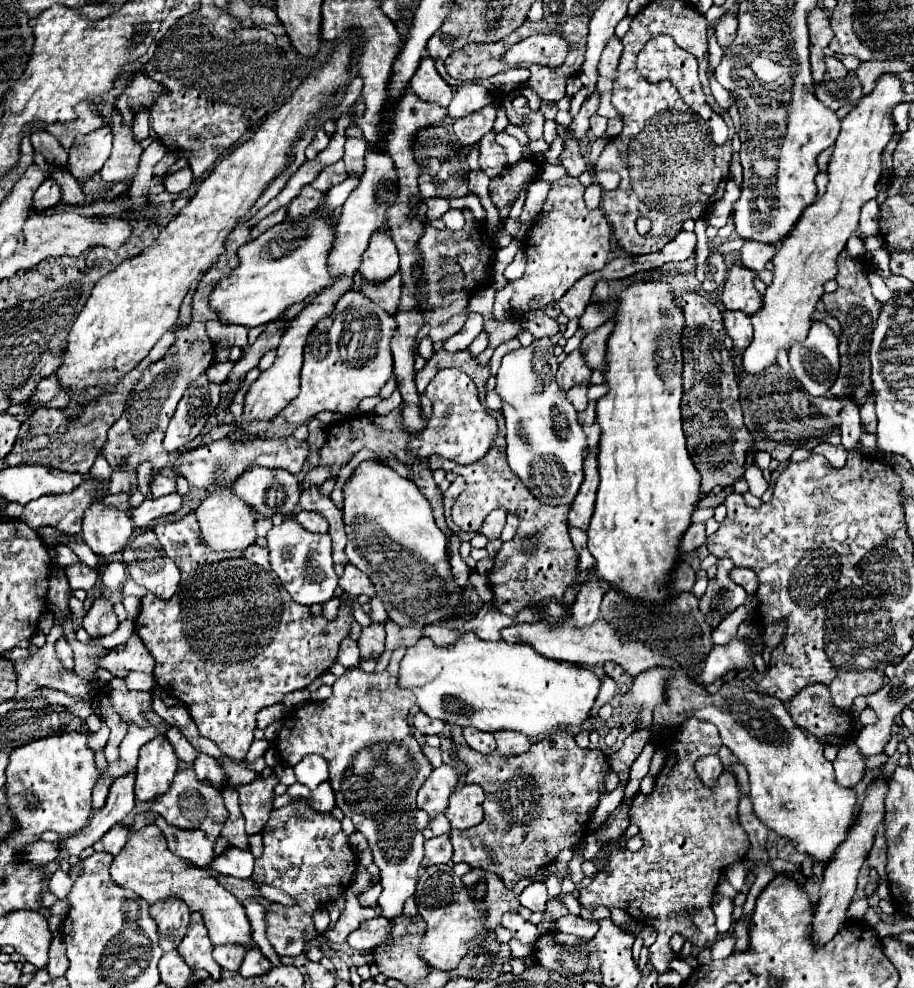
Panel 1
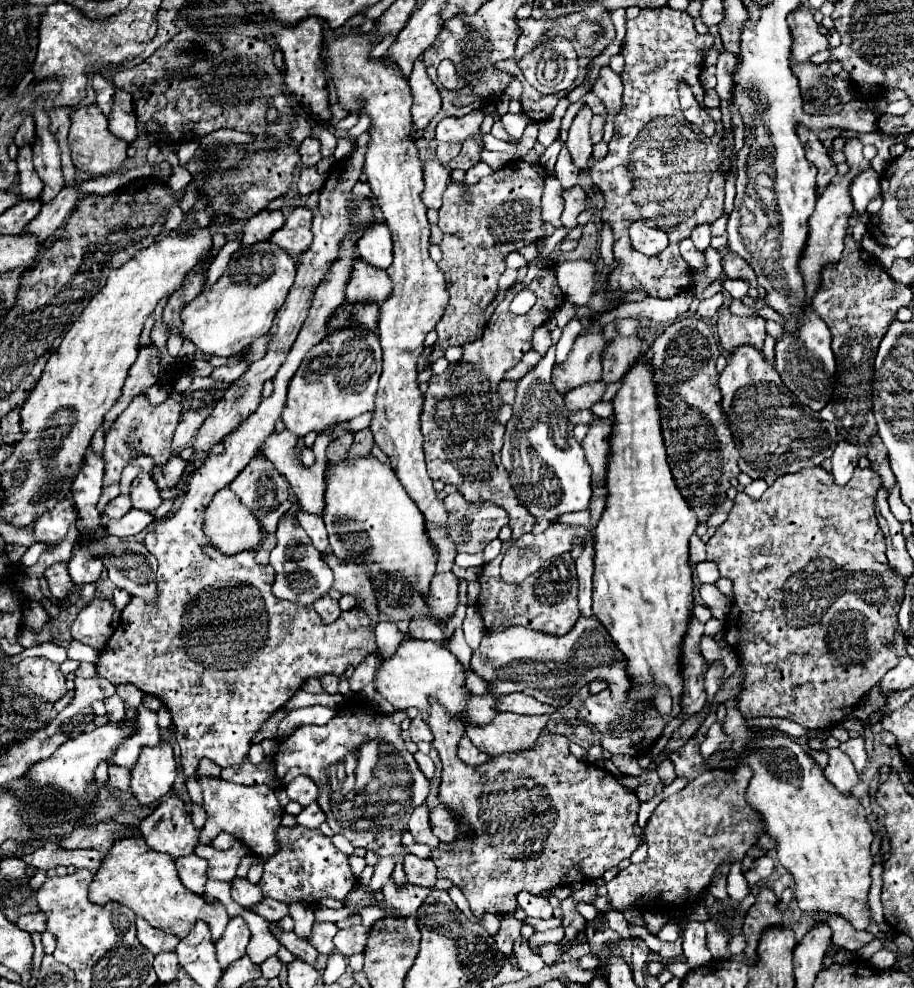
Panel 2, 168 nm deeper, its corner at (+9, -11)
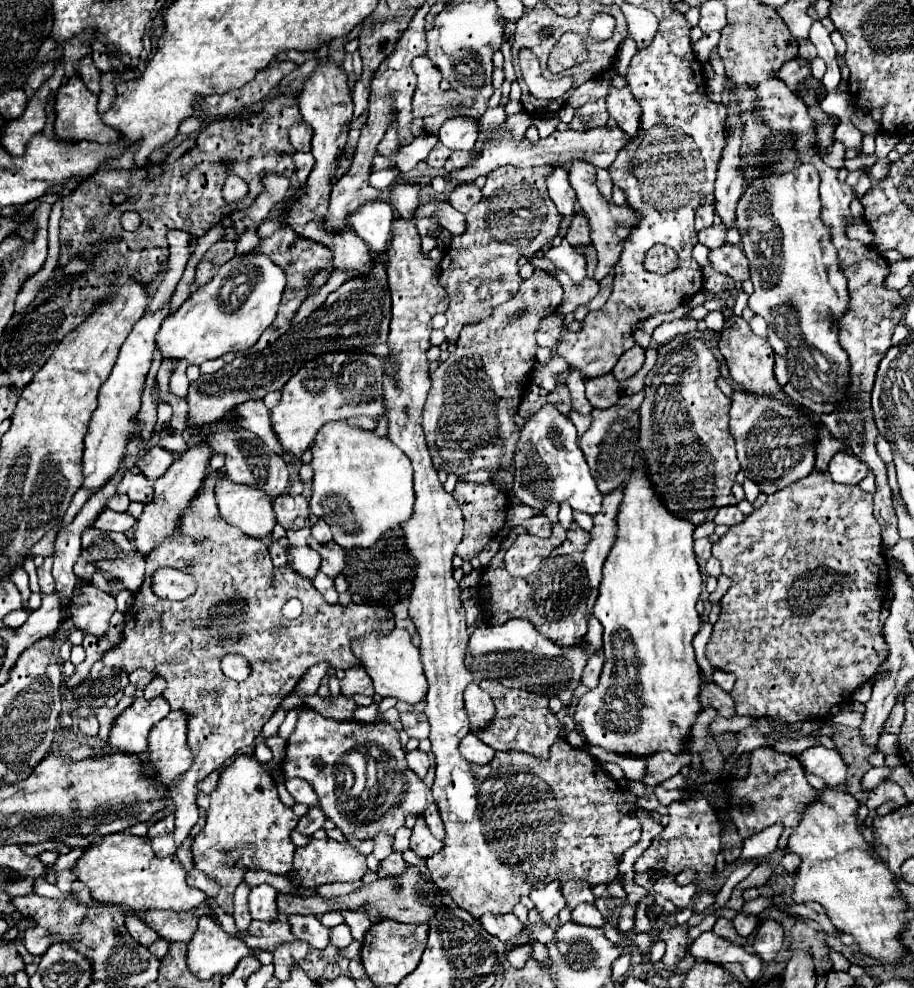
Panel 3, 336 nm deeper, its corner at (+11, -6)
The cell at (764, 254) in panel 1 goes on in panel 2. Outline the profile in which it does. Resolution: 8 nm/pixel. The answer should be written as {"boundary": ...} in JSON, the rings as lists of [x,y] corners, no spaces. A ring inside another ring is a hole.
{"boundary":[[[728,252],[722,256],[722,268],[724,268],[724,274],[728,278],[734,278],[734,280],[744,280],[746,284],[754,286],[756,288],[756,276],[754,276],[754,270],[734,252]]]}

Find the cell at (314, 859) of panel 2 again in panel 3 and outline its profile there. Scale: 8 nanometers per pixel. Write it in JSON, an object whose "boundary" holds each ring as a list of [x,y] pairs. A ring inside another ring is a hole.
{"boundary":[[[308,837],[306,847],[296,847],[294,851],[294,869],[290,871],[290,879],[294,879],[302,887],[320,887],[326,883],[342,881],[342,883],[354,883],[360,881],[362,875],[366,873],[366,859],[360,855],[352,845],[334,841],[330,837],[318,841],[314,837]]]}

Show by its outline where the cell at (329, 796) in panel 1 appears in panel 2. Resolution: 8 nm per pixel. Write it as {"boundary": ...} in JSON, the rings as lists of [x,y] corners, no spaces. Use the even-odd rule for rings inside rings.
{"boundary":[[[314,802],[314,804],[306,806],[306,808],[296,816],[296,820],[298,820],[300,826],[310,828],[310,830],[316,830],[316,828],[320,828],[320,824],[326,820],[326,816],[324,816],[322,808]]]}

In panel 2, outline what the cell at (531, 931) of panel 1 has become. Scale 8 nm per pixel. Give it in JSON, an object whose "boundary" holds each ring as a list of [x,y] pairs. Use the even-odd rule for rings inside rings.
{"boundary":[[[514,916],[502,918],[500,928],[498,928],[498,932],[494,934],[496,948],[498,948],[502,954],[510,956],[510,954],[512,954],[512,944],[520,938],[520,930],[522,930],[522,922],[520,922],[520,920],[516,920]]]}

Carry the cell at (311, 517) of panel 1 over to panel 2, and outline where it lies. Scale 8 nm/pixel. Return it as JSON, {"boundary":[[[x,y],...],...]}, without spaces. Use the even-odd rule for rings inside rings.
{"boundary":[[[298,512],[298,522],[300,526],[306,530],[306,534],[312,538],[314,546],[320,550],[320,552],[326,552],[328,550],[328,534],[326,534],[326,528],[324,528],[324,520],[322,516],[316,516],[316,514],[306,514],[306,512]]]}

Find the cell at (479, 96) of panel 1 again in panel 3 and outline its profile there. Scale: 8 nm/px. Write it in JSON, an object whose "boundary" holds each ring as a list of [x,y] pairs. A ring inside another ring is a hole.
{"boundary":[[[450,117],[442,123],[438,139],[450,147],[452,151],[456,149],[472,149],[476,143],[480,121],[474,117]]]}

